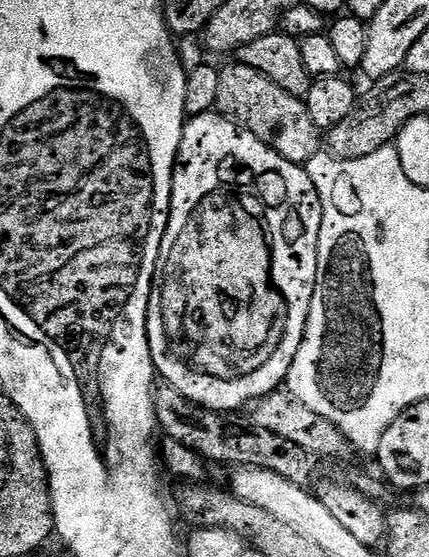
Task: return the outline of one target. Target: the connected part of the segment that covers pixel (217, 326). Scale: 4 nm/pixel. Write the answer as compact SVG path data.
M216 111L204 112L188 117L181 135L181 145L177 151L177 165L173 168L173 189L169 203L169 221L163 234L163 242L157 259L157 269L153 275L153 293L149 299L147 314L147 338L156 375L170 384L183 398L195 402L201 408L212 412L236 413L236 408L244 409L262 400L267 394L278 391L288 381L291 362L299 354L307 318L311 310L311 298L315 294L317 281L317 247L321 229L321 199L315 190L315 182L299 164L287 162L273 148L269 148L255 134L240 128Z

